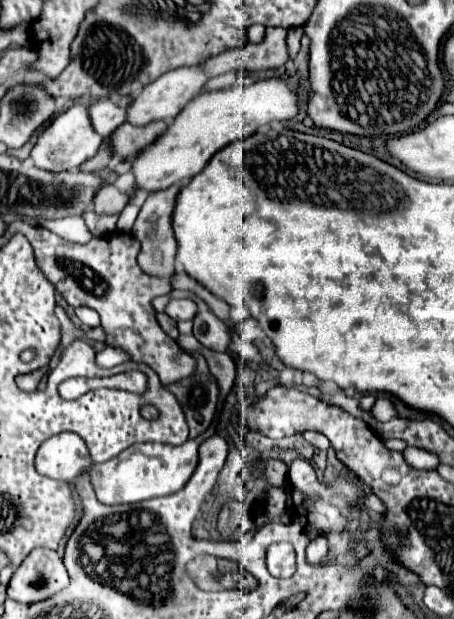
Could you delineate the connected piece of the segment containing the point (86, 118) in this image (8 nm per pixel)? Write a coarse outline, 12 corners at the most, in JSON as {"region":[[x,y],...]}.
{"region":[[72,105],[38,137],[36,167],[76,169],[104,137],[88,107]]}

